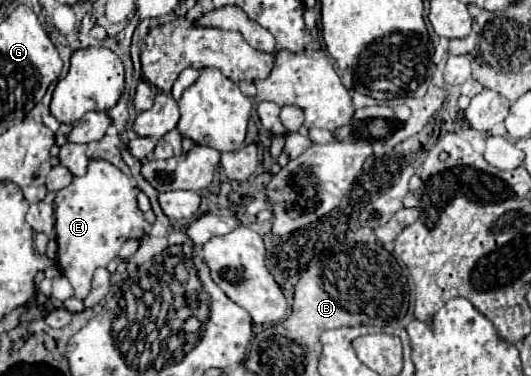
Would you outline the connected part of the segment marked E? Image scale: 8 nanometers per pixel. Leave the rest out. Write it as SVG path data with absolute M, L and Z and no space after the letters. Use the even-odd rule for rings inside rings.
M92 159L86 175L74 177L68 187L58 191L54 213L58 241L56 261L72 283L74 297L78 299L86 299L96 267L106 267L128 239L150 233L150 223L138 209L132 179L104 159Z

